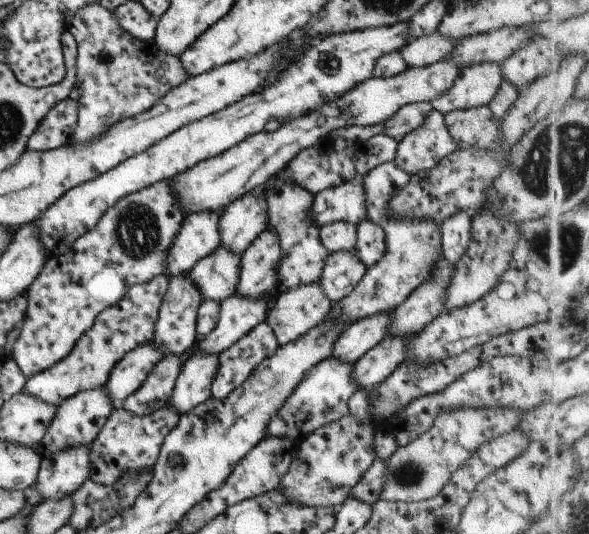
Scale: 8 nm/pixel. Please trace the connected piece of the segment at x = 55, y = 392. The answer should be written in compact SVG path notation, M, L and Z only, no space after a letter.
M158 275L150 282L131 285L118 304L109 306L98 314L90 330L82 338L78 338L66 358L31 376L22 391L57 407L78 392L103 387L110 380L110 374L119 360L138 346L153 342L154 324L169 287L169 278L168 275Z

